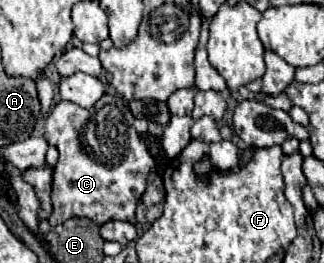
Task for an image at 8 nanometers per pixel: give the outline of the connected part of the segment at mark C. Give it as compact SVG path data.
M105 94L91 110L65 100L57 102L45 120L47 140L59 148L59 162L53 168L53 214L49 216L53 226L71 216L87 216L97 224L109 220L135 222L135 206L155 162L135 132L133 120L127 102L117 94Z

